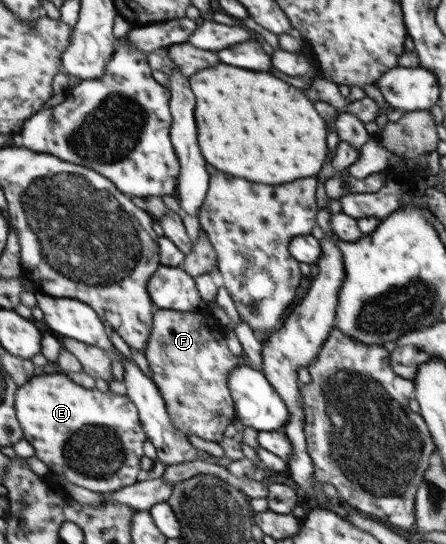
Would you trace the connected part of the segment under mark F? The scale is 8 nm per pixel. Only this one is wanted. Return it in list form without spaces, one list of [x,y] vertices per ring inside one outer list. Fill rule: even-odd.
[[[156,308],[145,356],[152,371],[151,378],[167,403],[167,410],[175,427],[182,430],[189,438],[194,435],[219,443],[228,424],[232,424],[237,415],[234,414],[235,402],[232,402],[230,374],[238,367],[238,358],[226,346],[224,332],[220,326],[216,326],[216,321],[216,318],[204,311],[180,312]]]

